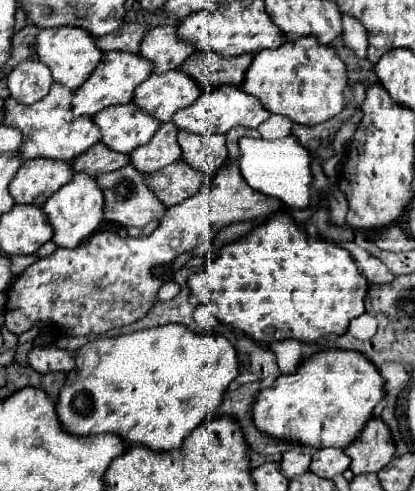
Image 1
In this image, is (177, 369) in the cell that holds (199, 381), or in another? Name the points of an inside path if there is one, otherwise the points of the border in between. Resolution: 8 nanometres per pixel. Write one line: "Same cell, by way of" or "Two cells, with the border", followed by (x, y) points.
Same cell, by way of (189, 375)

